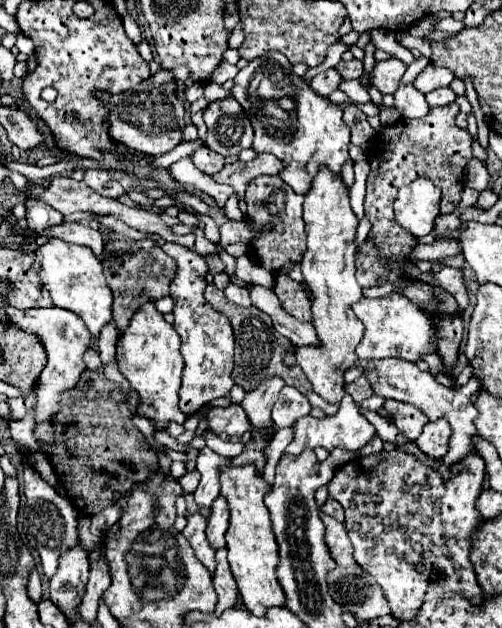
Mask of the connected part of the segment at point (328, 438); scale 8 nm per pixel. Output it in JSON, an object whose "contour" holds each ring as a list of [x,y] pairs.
{"contour":[[[349,395],[343,397],[341,407],[335,415],[325,417],[325,419],[315,419],[311,415],[307,415],[307,417],[301,417],[299,421],[295,421],[293,429],[295,429],[295,439],[285,449],[287,455],[299,455],[299,453],[303,453],[303,449],[315,449],[315,447],[323,447],[327,451],[333,451],[337,447],[343,451],[359,451],[375,437],[375,427],[357,411],[355,401]]]}

